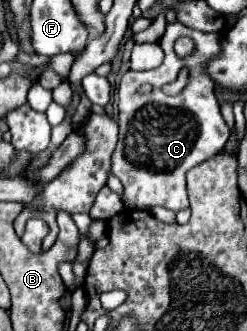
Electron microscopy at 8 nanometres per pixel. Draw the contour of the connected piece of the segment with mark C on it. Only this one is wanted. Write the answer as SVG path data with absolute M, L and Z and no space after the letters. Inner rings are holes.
M179 22L167 24L167 30L159 40L159 46L165 52L163 64L159 68L145 70L145 72L131 72L129 70L127 74L123 74L123 78L119 82L119 90L117 90L117 96L119 96L119 106L117 106L119 108L119 142L117 142L117 148L111 156L111 166L113 166L111 172L123 184L123 202L127 208L149 210L153 206L163 206L163 208L169 208L173 212L187 208L189 200L187 200L187 190L185 190L185 172L189 168L209 160L211 156L215 156L225 146L225 142L229 140L229 128L227 128L227 124L219 112L219 104L215 98L215 86L209 80L209 76L203 72L205 60L217 56L221 50L219 38L221 38L219 34L205 34L199 30L189 30L187 26L183 26ZM179 36L189 36L197 44L197 52L193 52L193 56L189 56L189 60L181 60L173 52L173 42ZM173 64L189 64L191 78L189 78L187 88L181 94L167 96L161 92L163 84L159 84L159 80L167 80L167 74L173 74ZM143 84L151 86L151 94L139 94L139 88Z

